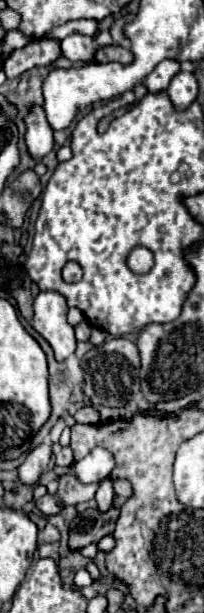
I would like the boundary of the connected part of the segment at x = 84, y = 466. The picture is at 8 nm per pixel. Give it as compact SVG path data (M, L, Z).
M93 448L83 460L79 460L75 464L75 470L71 467L61 467L55 465L53 472L62 476L63 474L75 474L81 482L89 484L89 482L99 482L103 480L115 466L115 460L113 460L113 454L105 448Z

